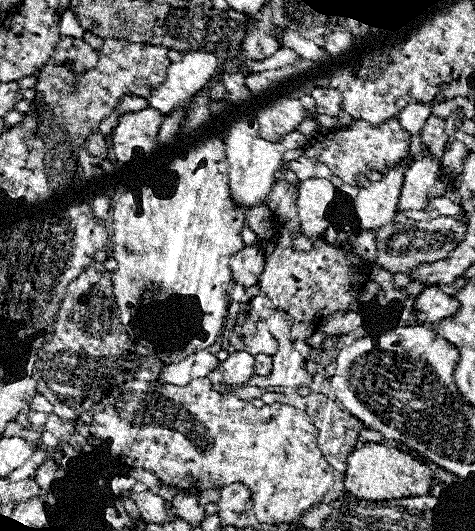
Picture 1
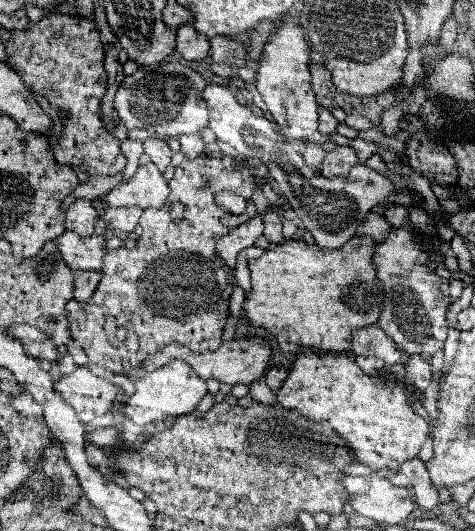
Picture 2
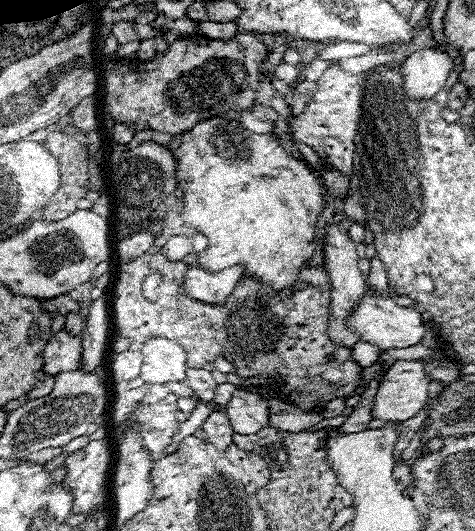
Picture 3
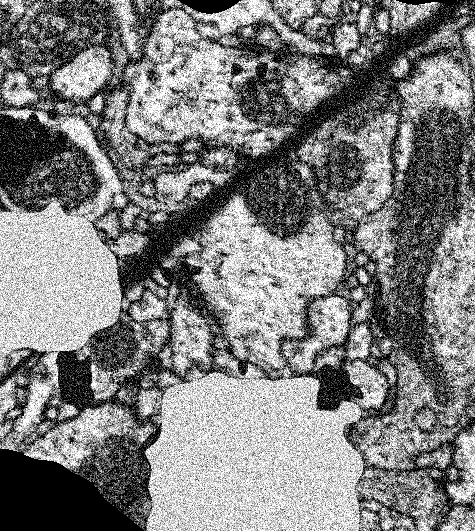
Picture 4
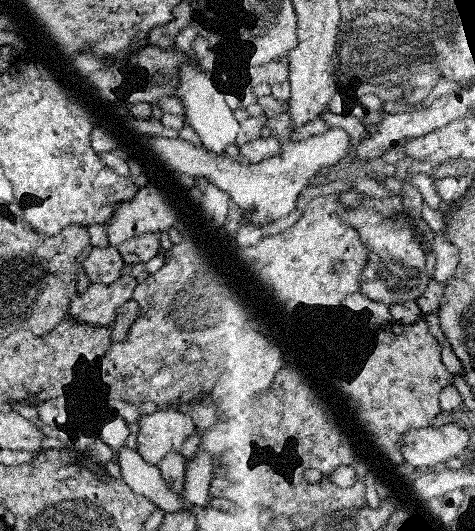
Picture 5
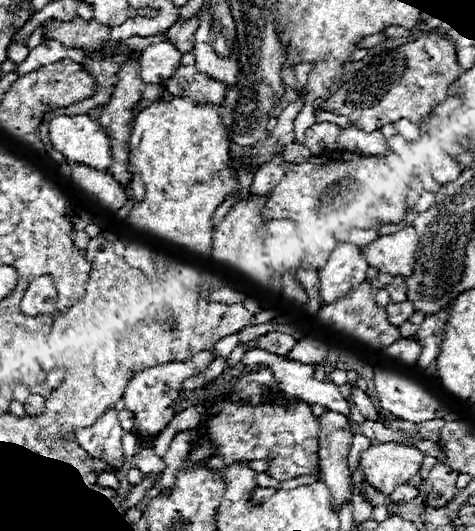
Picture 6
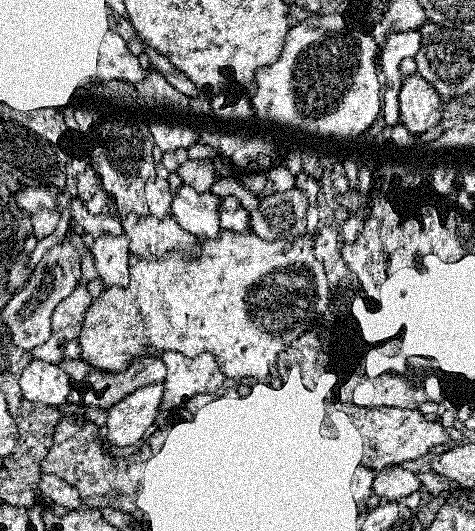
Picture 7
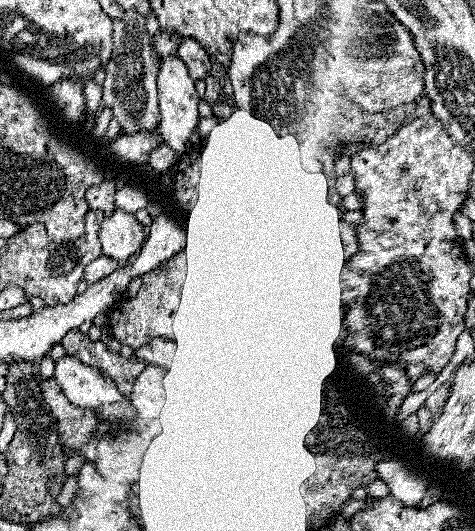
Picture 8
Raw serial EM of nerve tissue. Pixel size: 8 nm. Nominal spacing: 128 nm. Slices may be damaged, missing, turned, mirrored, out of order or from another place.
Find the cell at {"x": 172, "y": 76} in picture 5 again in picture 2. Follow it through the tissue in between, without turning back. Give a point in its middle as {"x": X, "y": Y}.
{"x": 223, "y": 51}

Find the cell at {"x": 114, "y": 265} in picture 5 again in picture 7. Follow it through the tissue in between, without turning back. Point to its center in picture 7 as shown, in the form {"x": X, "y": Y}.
{"x": 87, "y": 185}

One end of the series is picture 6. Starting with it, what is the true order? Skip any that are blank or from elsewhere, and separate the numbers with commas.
6, 7, 4, 1, 8, 3, 2, 5

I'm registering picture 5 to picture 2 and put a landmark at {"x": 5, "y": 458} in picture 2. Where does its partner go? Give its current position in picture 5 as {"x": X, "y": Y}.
{"x": 103, "y": 529}

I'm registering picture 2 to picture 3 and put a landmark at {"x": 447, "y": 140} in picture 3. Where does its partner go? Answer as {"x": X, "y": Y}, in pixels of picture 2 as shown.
{"x": 313, "y": 512}

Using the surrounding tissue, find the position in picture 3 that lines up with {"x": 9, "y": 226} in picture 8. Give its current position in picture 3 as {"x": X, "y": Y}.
{"x": 260, "y": 518}

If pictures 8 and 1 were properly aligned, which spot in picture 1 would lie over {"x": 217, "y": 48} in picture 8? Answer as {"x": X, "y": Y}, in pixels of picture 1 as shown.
{"x": 450, "y": 327}

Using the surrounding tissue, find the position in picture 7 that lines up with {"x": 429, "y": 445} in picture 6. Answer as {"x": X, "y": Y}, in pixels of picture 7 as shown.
{"x": 401, "y": 75}

